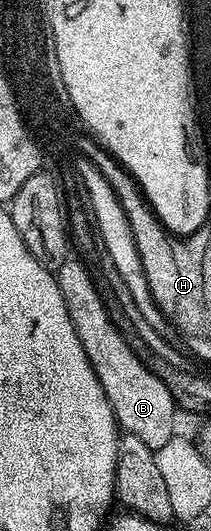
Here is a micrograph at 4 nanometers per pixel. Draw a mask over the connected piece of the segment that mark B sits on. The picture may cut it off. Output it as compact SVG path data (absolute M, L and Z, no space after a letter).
M69 257L64 260L62 266L55 268L54 274L58 281L58 289L62 289L62 301L66 301L66 313L70 313L70 321L74 321L74 333L78 333L78 341L82 341L82 349L86 351L86 357L114 409L121 432L138 437L152 452L162 449L166 441L174 438L175 431L172 430L176 427L178 404L173 399L170 389L166 389L163 381L136 356L134 349L130 349L130 345L122 341L122 333L118 333L114 321L110 321L110 313L106 313L106 305L102 305L102 297L85 263L80 262L79 258Z

